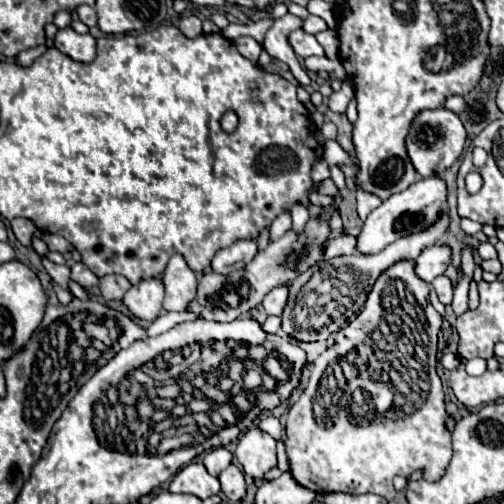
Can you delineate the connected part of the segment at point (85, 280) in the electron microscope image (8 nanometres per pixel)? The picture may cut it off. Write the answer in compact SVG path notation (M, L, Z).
M82 261L76 262L71 267L71 280L77 282L77 284L81 284L83 288L91 288L91 286L97 286L99 284L99 278Z

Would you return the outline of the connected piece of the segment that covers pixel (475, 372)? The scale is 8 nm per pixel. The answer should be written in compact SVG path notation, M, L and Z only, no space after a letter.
M473 358L473 360L467 360L467 364L465 364L465 372L469 376L481 376L485 370L487 370L487 366L485 366L483 358Z

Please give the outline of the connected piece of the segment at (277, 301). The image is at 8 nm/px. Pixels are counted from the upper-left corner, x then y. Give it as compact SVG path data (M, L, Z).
M277 286L275 290L271 290L271 292L263 298L263 308L267 310L267 314L277 314L277 316L281 316L281 314L283 314L283 308L285 308L285 304L287 304L287 296L289 296L287 286Z

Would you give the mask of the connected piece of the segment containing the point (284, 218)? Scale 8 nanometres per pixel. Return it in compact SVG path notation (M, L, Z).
M279 214L275 222L269 226L269 240L279 240L287 230L291 228L291 216L289 214Z

